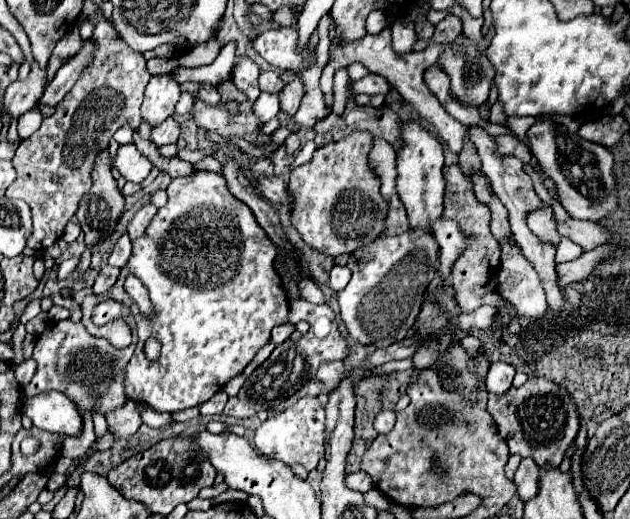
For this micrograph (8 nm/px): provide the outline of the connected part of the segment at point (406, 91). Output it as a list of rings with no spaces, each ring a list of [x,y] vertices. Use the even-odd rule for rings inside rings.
[[[331,20],[331,26],[329,26],[329,40],[331,40],[331,44],[333,44],[333,54],[331,54],[331,60],[333,60],[333,62],[327,64],[327,68],[323,70],[323,76],[321,76],[321,90],[325,92],[327,98],[333,96],[333,76],[335,76],[335,72],[337,72],[339,68],[345,68],[345,66],[351,64],[351,62],[361,62],[361,64],[365,64],[365,68],[367,68],[369,72],[387,78],[387,80],[395,86],[395,90],[419,112],[419,116],[425,118],[427,122],[431,122],[431,124],[437,128],[437,132],[439,132],[439,136],[443,138],[443,142],[445,142],[453,152],[457,152],[457,154],[461,152],[461,144],[463,144],[463,138],[465,138],[465,130],[467,130],[467,128],[465,128],[461,122],[457,122],[455,118],[451,118],[451,116],[443,110],[441,102],[429,92],[427,84],[423,82],[423,72],[425,72],[429,66],[433,66],[433,60],[437,60],[437,56],[443,52],[443,44],[431,44],[431,46],[429,46],[427,50],[423,50],[423,52],[397,54],[397,52],[391,48],[391,28],[379,32],[377,36],[367,34],[365,38],[355,40],[355,42],[341,42],[341,40],[337,38],[337,34],[335,34],[335,22],[333,22],[333,20]]]

